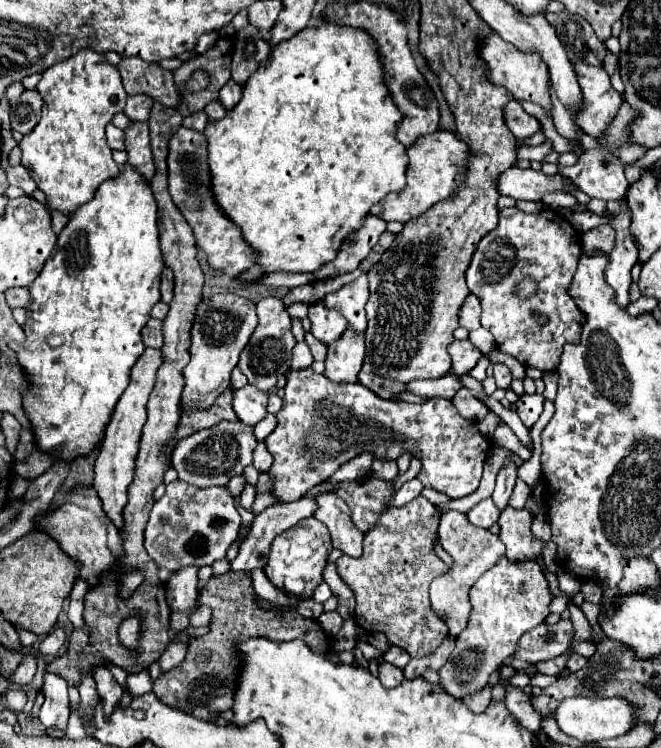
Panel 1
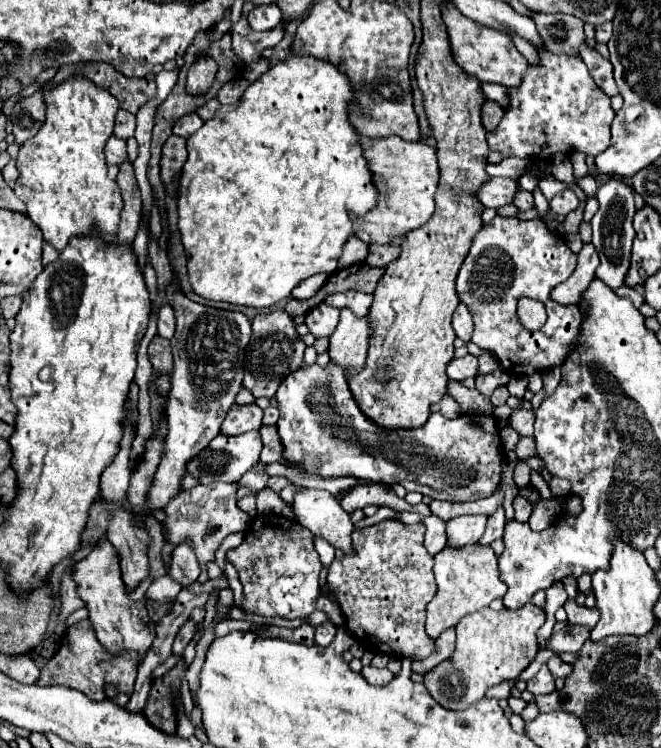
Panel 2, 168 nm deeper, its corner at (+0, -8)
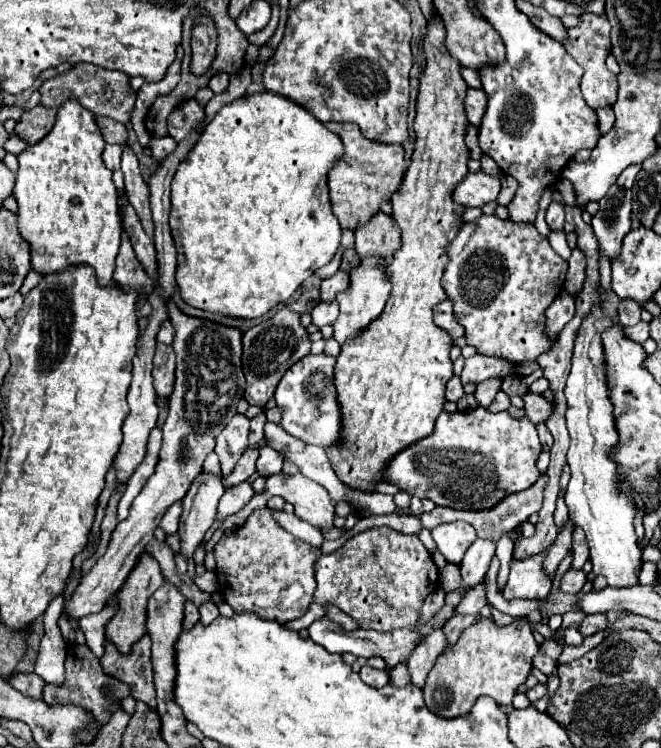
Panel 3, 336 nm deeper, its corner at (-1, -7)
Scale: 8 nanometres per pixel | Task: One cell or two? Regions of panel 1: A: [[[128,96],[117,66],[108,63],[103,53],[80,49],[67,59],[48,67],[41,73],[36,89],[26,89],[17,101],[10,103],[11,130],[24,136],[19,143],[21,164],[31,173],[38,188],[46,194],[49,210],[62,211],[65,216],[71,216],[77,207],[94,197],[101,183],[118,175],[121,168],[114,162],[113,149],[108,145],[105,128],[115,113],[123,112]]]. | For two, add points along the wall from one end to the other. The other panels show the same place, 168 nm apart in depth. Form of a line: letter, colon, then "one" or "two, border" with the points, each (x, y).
A: two, border (36, 89), (42, 100), (39, 120), (27, 134), (23, 135)

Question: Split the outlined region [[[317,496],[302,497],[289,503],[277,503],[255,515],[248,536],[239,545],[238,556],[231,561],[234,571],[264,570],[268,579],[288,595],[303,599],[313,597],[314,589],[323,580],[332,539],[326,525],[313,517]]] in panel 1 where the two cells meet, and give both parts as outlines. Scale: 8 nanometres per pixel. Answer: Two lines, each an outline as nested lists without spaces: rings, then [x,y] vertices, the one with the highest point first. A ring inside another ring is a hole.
[[[317,496],[302,497],[301,500],[292,501],[289,503],[277,503],[263,509],[261,513],[255,515],[248,536],[245,541],[239,545],[238,556],[231,561],[231,569],[234,571],[253,571],[253,569],[265,569],[268,564],[269,549],[272,541],[286,529],[294,527],[296,523],[309,517],[313,517],[317,508]]]
[[[316,517],[302,519],[272,541],[268,564],[263,570],[268,579],[288,595],[296,596],[301,600],[312,598],[314,589],[323,580],[323,571],[332,549],[332,539],[326,525]]]

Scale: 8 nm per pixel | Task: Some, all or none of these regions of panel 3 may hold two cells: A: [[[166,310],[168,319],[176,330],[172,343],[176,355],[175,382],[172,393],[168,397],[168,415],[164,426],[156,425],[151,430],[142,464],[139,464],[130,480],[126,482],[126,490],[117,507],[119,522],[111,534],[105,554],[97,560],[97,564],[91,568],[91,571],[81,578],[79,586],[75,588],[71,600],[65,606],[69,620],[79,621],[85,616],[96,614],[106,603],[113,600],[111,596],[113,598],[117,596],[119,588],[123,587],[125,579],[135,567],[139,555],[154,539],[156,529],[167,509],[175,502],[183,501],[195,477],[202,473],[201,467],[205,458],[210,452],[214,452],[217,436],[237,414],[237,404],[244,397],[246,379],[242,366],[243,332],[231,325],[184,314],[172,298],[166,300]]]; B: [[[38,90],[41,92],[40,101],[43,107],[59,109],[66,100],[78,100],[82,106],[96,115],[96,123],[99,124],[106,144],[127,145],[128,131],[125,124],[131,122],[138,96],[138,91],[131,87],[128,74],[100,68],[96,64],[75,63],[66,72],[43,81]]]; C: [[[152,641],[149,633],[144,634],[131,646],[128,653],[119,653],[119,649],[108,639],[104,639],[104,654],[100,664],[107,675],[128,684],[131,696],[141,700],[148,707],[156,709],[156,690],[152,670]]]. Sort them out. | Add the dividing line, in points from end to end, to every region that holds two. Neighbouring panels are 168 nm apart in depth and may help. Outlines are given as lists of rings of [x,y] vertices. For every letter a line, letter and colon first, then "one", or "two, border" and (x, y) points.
A: two, border (162, 427), (161, 444), (154, 470), (130, 503), (126, 516), (119, 521)
B: two, border (96, 115), (105, 115), (124, 124)
C: one

